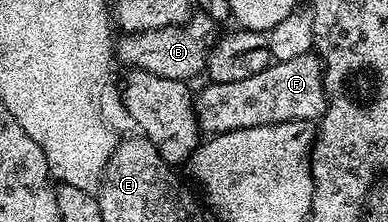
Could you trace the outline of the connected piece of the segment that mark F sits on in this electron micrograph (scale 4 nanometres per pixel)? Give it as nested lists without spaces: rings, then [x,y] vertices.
[[[307,54],[288,61],[271,63],[269,68],[240,82],[207,83],[207,88],[194,98],[194,113],[203,133],[217,134],[268,126],[293,120],[317,121],[326,110],[326,88],[322,85],[322,62],[317,55]]]

